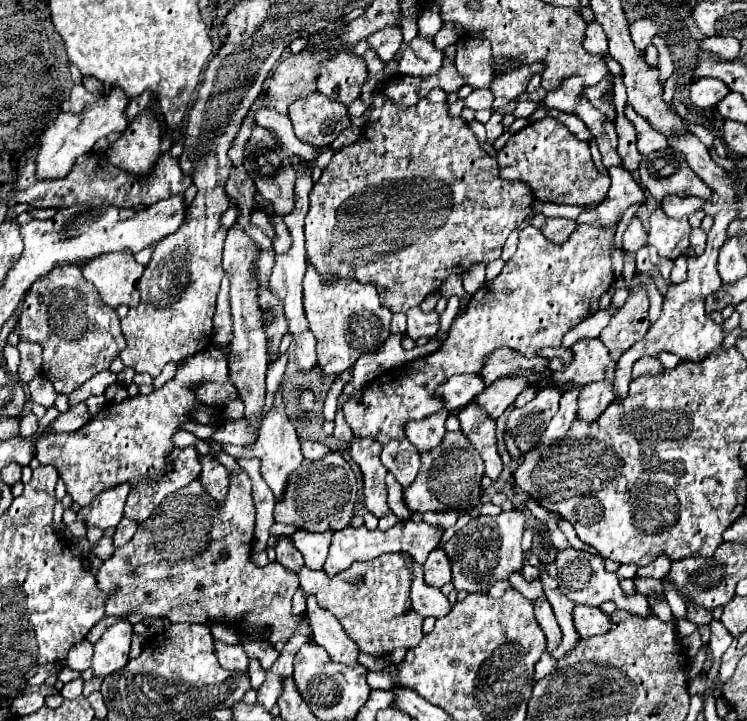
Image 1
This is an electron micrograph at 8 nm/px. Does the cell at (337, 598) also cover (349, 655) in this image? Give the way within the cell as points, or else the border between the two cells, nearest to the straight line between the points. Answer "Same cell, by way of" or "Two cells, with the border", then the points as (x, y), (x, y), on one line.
Two cells, with the border (320, 608), (331, 612), (331, 615), (338, 619), (343, 631), (356, 642), (361, 651)

